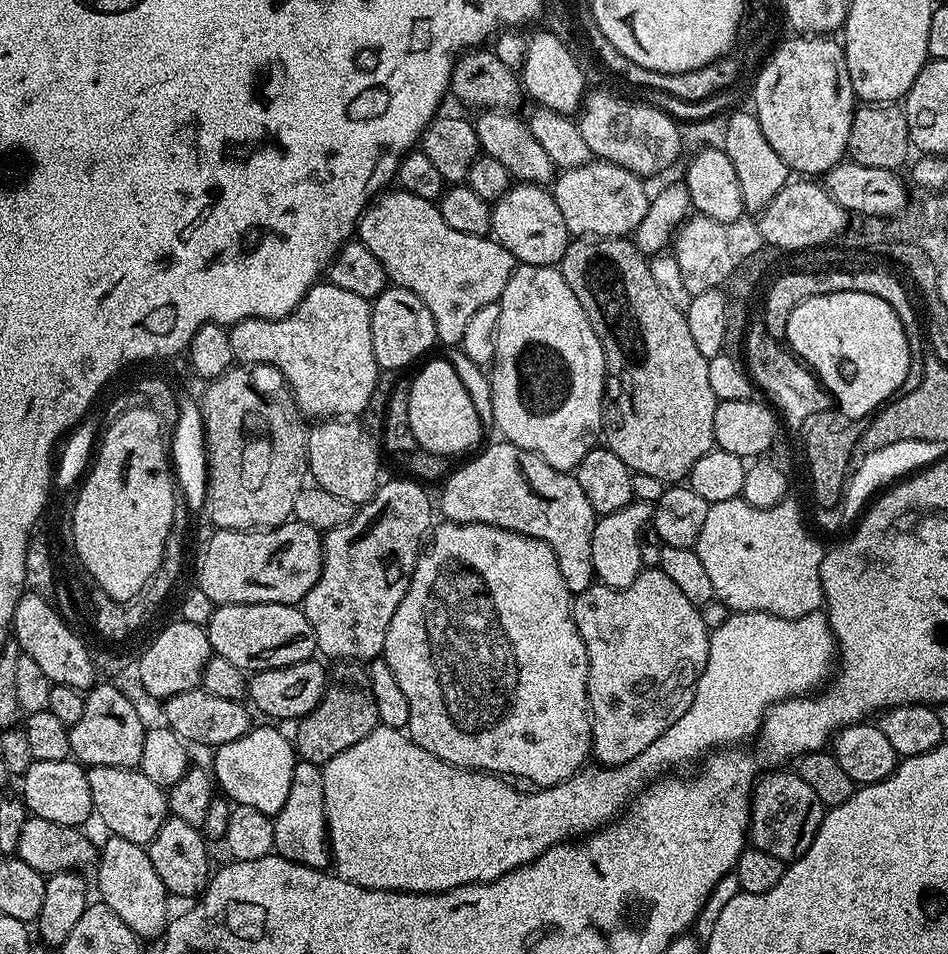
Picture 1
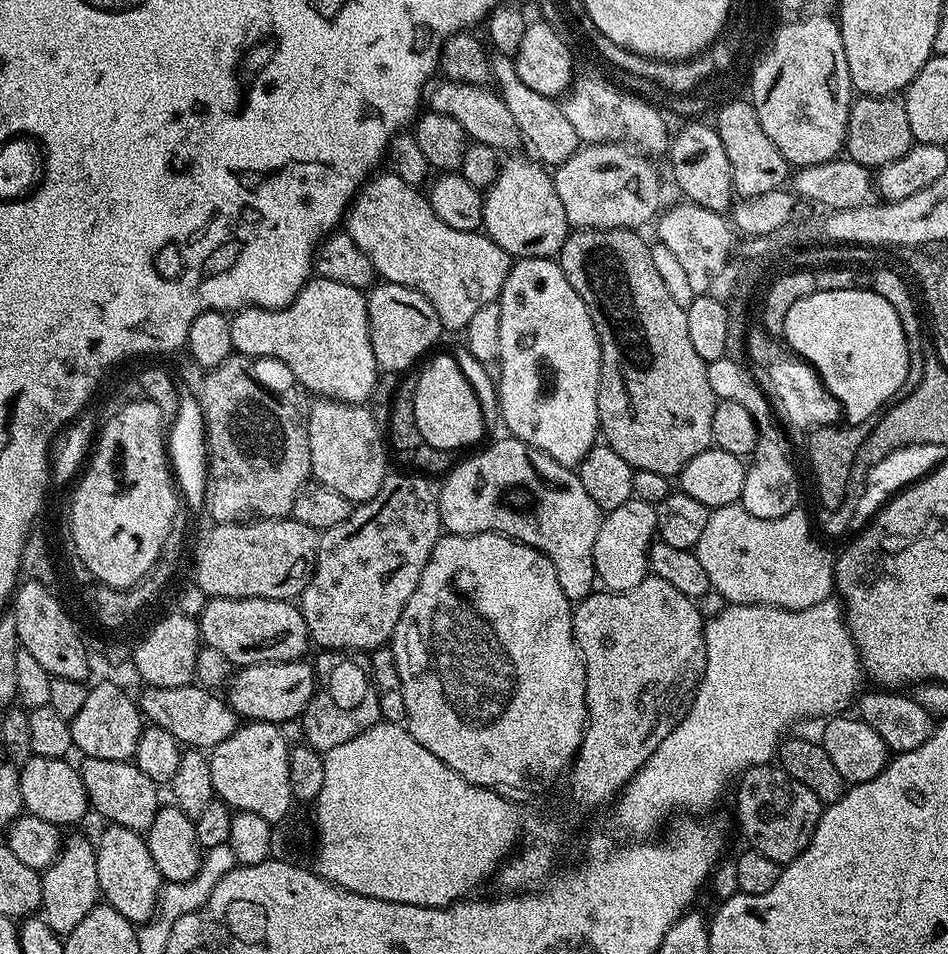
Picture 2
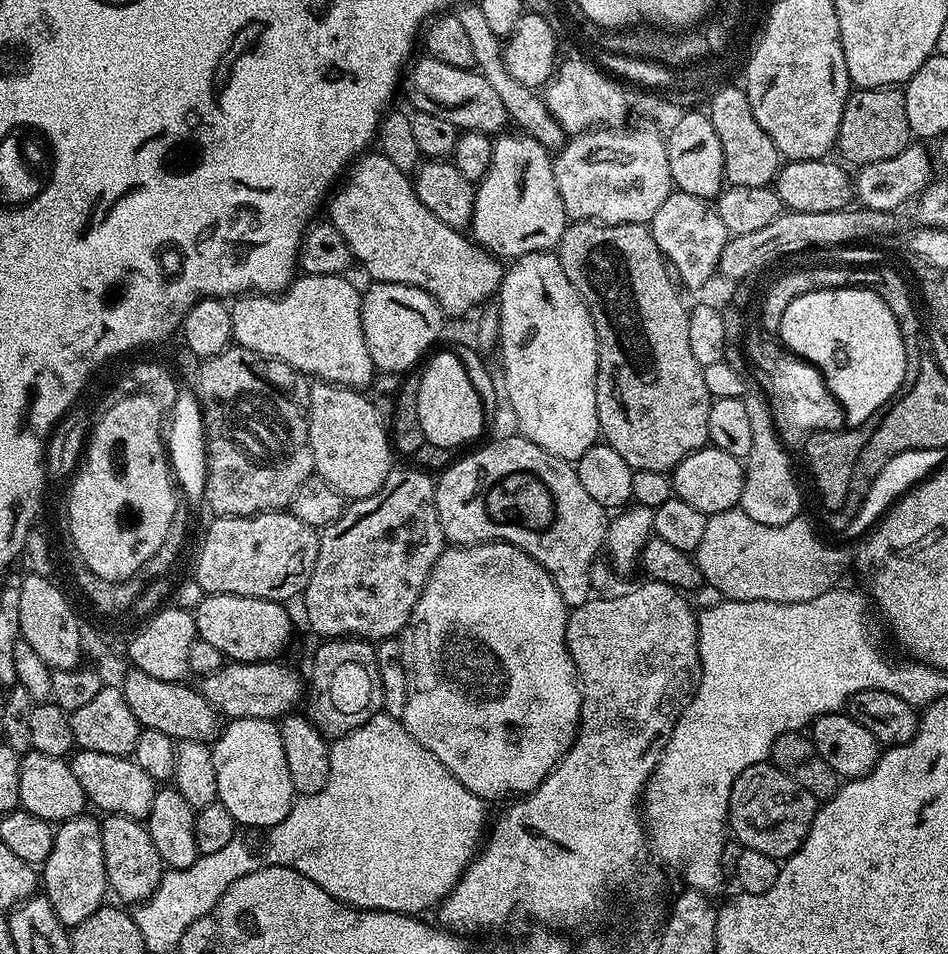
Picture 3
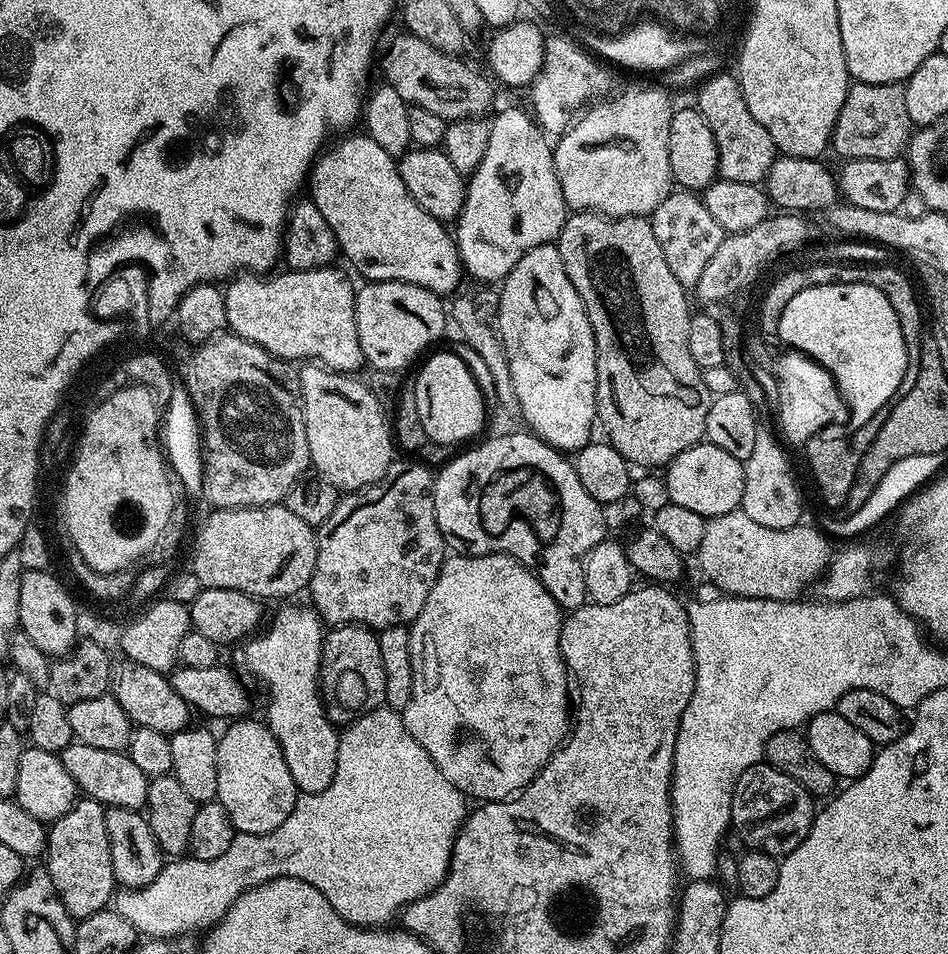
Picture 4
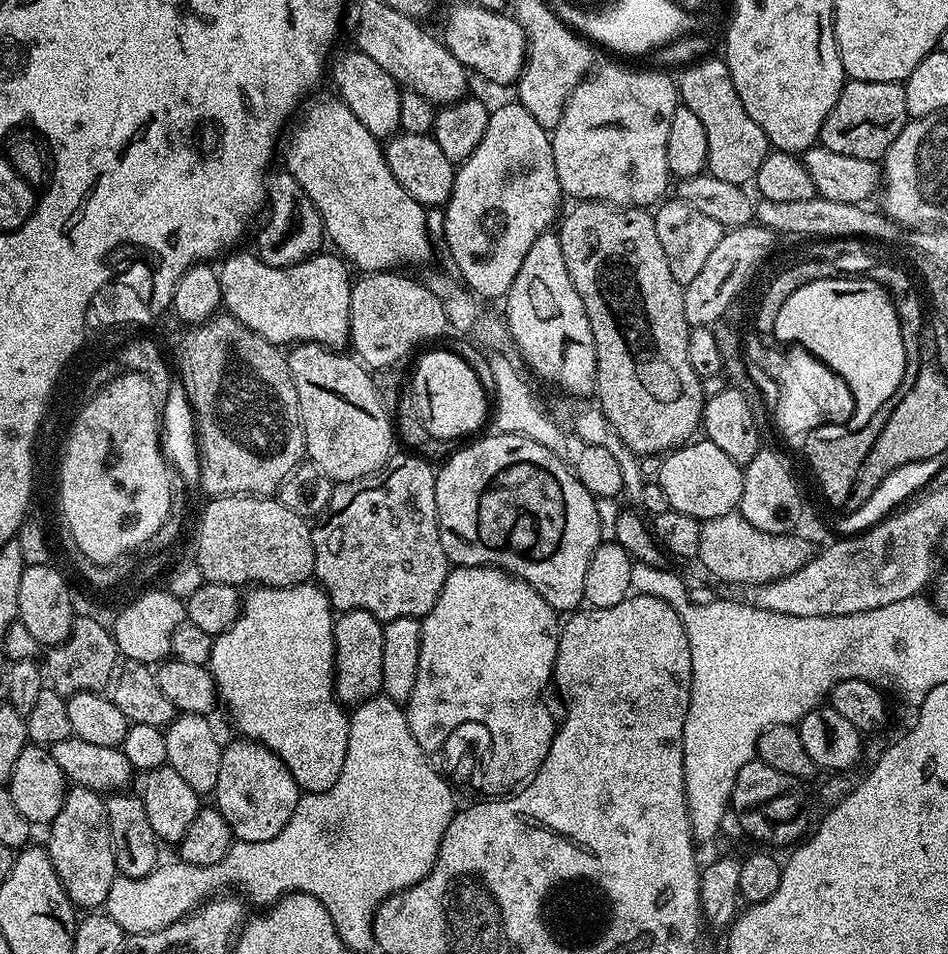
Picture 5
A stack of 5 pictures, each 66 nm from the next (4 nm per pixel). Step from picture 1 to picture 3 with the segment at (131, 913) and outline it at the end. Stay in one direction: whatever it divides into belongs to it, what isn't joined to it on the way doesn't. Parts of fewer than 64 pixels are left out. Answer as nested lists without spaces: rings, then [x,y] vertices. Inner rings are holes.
[[[129,816],[103,817],[102,854],[106,860],[106,878],[111,895],[120,900],[143,902],[154,894],[158,882],[164,876],[166,866],[160,861],[158,850],[154,850],[154,842],[150,838],[147,827],[141,821]]]

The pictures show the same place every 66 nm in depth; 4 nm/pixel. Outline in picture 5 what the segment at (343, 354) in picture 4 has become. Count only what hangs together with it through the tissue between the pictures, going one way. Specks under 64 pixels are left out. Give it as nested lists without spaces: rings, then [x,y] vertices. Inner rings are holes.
[[[236,250],[225,255],[222,260],[224,265],[219,265],[218,268],[220,298],[227,315],[277,346],[291,346],[298,343],[322,344],[325,348],[340,350],[349,343],[350,298],[354,280],[353,277],[348,277],[349,265],[339,255],[317,254],[294,266],[275,268],[262,262],[259,255],[251,251],[250,253],[240,251]]]

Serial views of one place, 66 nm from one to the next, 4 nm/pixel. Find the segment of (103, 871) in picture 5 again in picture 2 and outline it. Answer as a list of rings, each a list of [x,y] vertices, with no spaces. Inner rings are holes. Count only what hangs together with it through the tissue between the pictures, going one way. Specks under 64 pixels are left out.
[[[72,836],[63,841],[60,853],[57,854],[53,864],[43,869],[40,877],[42,882],[42,918],[50,930],[54,930],[63,938],[69,936],[94,910],[97,904],[101,903],[102,897],[98,886],[98,862],[96,861],[96,850],[93,841],[88,841],[84,836]]]

